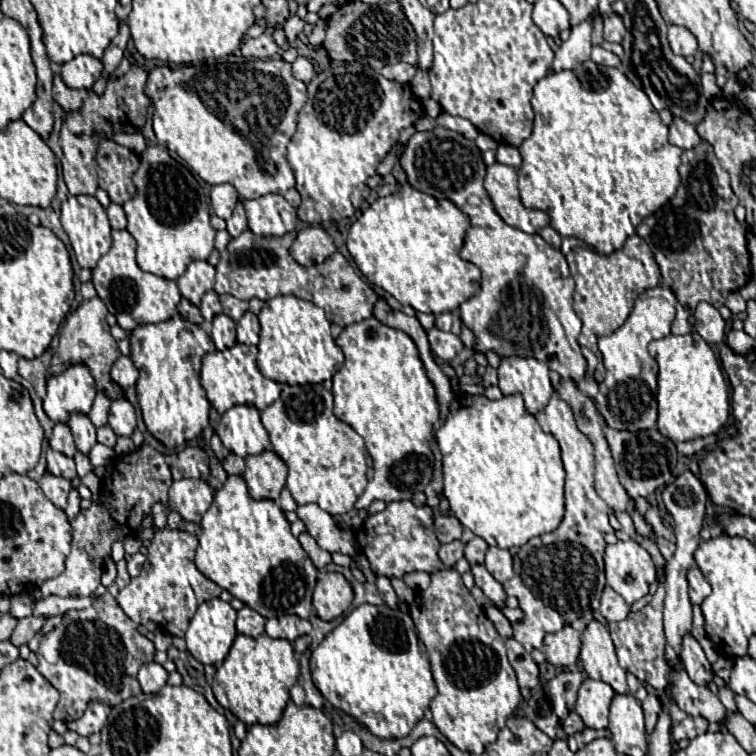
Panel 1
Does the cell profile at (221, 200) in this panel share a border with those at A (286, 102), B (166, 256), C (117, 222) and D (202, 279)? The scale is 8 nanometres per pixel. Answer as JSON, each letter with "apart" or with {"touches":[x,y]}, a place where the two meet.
{"A":{"touches":[232,185]},"B":{"touches":[209,203]},"C":"apart","D":"apart"}

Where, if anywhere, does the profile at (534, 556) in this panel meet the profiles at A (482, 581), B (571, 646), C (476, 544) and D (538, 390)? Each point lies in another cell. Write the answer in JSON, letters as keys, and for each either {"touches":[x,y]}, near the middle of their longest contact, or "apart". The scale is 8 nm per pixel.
{"A":{"touches":[504,589]},"B":{"touches":[552,632]},"C":"apart","D":{"touches":[546,403]}}

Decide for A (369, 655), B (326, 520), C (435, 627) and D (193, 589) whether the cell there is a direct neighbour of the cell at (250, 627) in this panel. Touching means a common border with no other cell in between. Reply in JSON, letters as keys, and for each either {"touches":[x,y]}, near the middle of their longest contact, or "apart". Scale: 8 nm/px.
{"A":"apart","B":"apart","C":"apart","D":"apart"}

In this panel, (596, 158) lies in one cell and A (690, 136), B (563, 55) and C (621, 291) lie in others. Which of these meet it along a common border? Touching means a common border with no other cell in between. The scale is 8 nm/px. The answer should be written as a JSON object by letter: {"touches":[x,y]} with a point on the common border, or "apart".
{"A":{"touches":[670,141]},"B":{"touches":[570,69]},"C":{"touches":[611,251]}}

